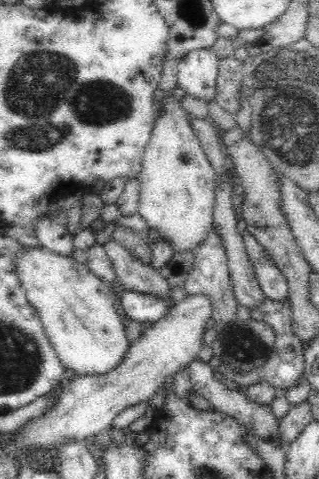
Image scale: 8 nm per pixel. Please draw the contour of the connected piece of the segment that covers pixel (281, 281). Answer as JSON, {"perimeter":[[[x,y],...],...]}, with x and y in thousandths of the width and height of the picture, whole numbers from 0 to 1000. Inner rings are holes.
{"perimeter":[[[762,482],[771,526],[790,551],[831,624],[853,630],[900,630],[906,624],[903,593],[887,570],[856,549],[834,522],[806,507],[806,499]]]}

